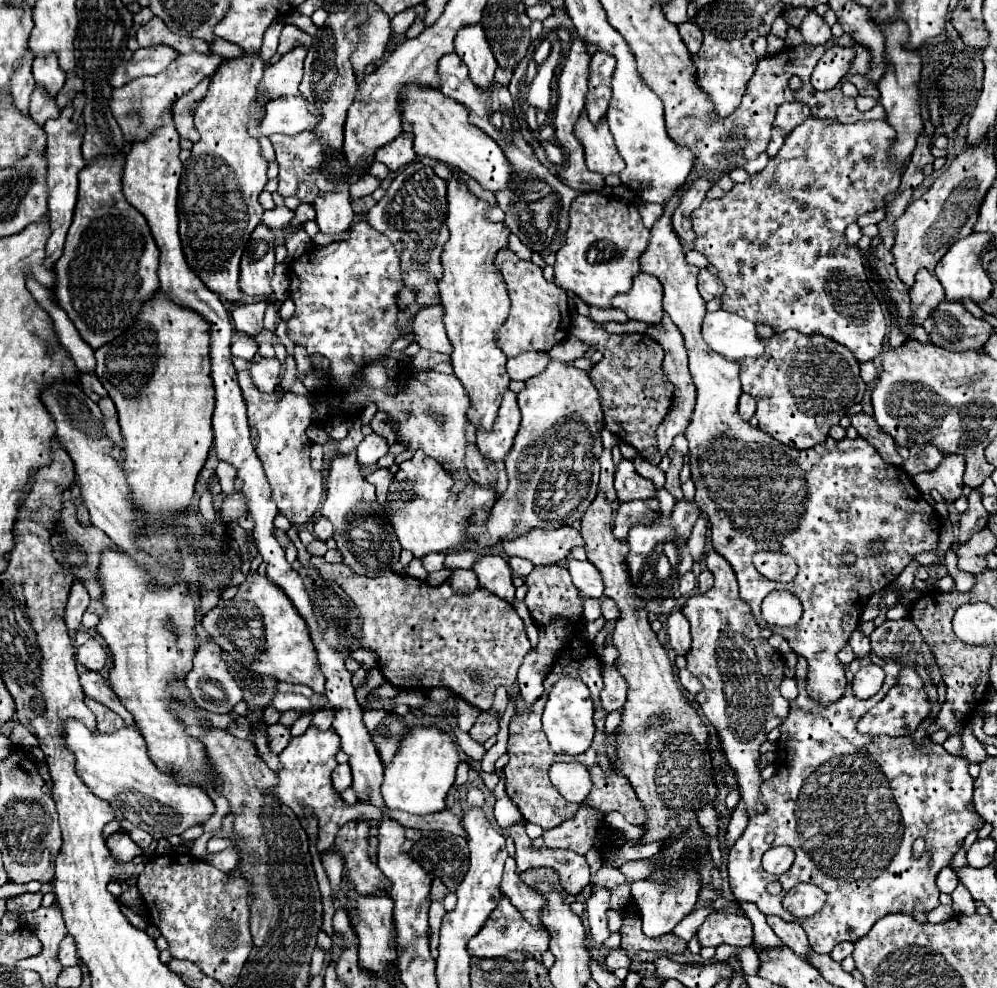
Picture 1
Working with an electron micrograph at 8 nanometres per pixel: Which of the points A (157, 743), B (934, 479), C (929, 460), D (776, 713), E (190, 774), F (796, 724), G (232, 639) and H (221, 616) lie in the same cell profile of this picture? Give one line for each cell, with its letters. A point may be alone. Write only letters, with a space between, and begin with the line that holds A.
A E
B
C
D
F
G H

